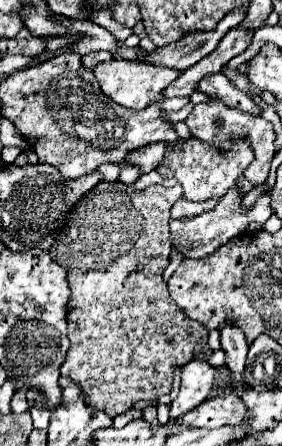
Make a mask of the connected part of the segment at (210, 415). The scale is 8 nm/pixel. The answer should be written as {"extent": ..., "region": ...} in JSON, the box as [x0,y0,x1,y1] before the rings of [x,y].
{"extent":[173,393,245,429],"region":[[[221,393],[221,395],[213,395],[213,397],[209,397],[207,401],[203,401],[201,405],[197,405],[197,409],[189,411],[185,417],[179,417],[179,419],[177,419],[177,421],[173,421],[173,423],[177,423],[177,425],[187,425],[187,427],[219,429],[219,427],[223,427],[223,425],[239,425],[243,419],[245,419],[245,405],[241,405],[241,399],[239,399],[235,393]]]}

